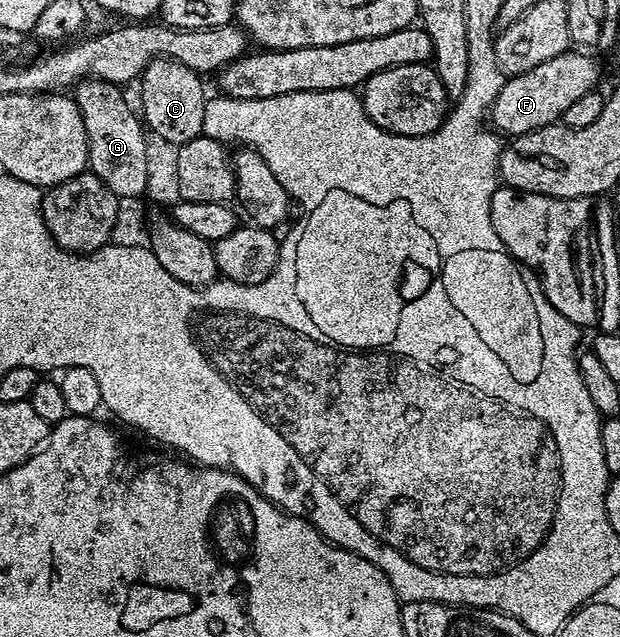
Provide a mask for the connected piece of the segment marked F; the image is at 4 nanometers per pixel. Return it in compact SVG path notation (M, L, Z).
M569 48L564 54L529 71L511 75L494 100L490 111L491 125L501 135L515 136L559 123L570 104L575 104L581 96L586 96L586 92L601 85L600 66L588 54L591 53L580 48Z

